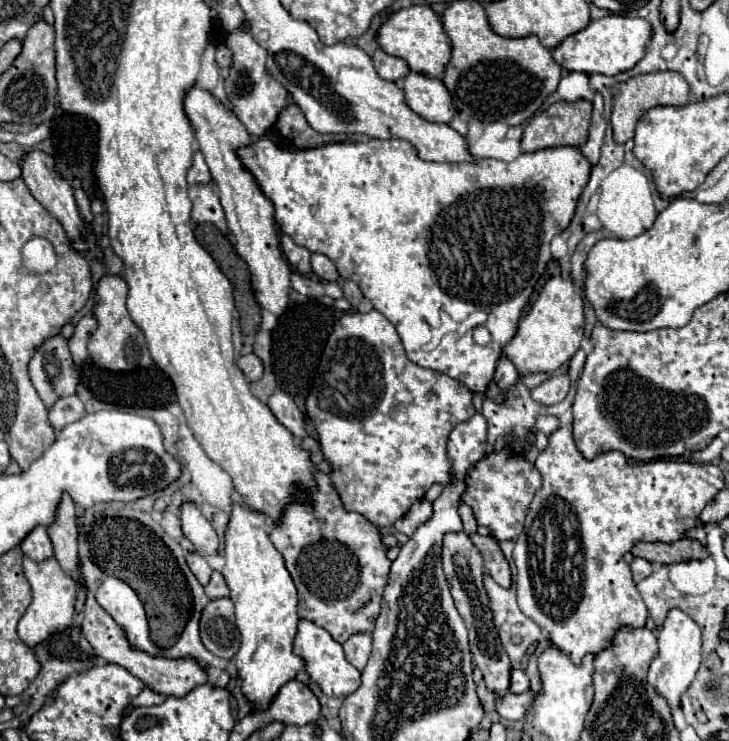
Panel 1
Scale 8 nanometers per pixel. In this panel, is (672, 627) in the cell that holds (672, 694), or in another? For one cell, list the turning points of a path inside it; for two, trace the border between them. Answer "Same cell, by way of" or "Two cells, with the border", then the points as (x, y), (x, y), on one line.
Same cell, by way of (679, 660)

